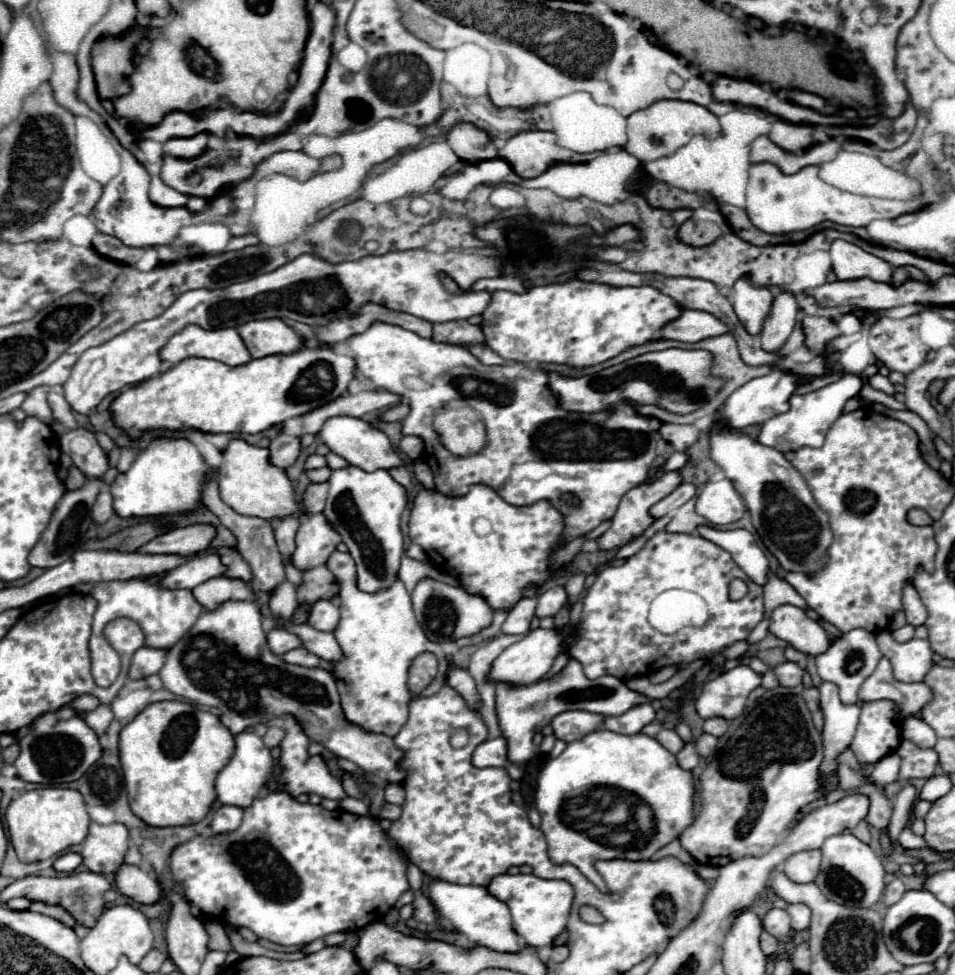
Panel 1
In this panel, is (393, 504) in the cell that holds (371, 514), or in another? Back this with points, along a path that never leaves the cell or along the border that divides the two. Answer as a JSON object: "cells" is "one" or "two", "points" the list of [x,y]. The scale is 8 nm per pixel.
{"cells":"one","points":[[393,498]]}

